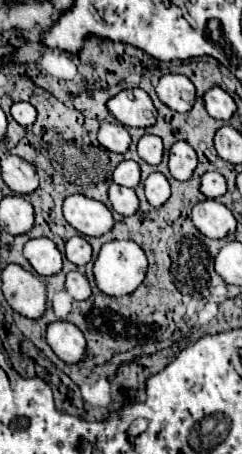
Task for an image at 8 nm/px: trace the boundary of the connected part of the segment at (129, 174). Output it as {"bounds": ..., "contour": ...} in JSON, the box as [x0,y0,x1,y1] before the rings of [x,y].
{"bounds":[113,160,141,188],"contour":[[[123,160],[115,172],[113,172],[113,182],[119,186],[127,186],[127,188],[135,188],[141,182],[141,170],[139,164],[133,160]]]}

